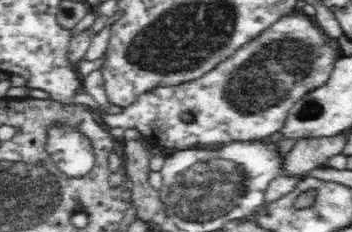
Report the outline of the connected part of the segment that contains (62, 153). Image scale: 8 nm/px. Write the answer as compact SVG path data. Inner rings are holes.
M52 121L45 132L45 150L66 176L84 178L97 164L92 140L66 121Z

